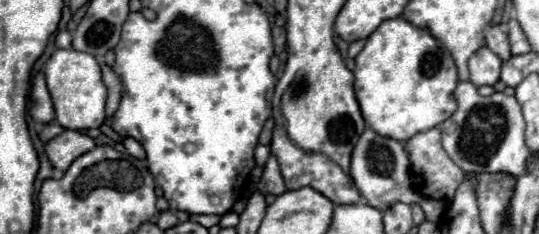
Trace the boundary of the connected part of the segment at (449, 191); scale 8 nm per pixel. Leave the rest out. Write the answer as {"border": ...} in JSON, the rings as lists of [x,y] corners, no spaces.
{"border":[[[428,129],[424,133],[418,133],[412,139],[408,139],[404,147],[406,147],[408,159],[410,159],[412,183],[414,183],[416,191],[420,191],[422,195],[428,195],[428,197],[450,201],[454,197],[460,181],[464,181],[466,173],[444,153],[442,143],[440,143],[440,131],[438,129]]]}

